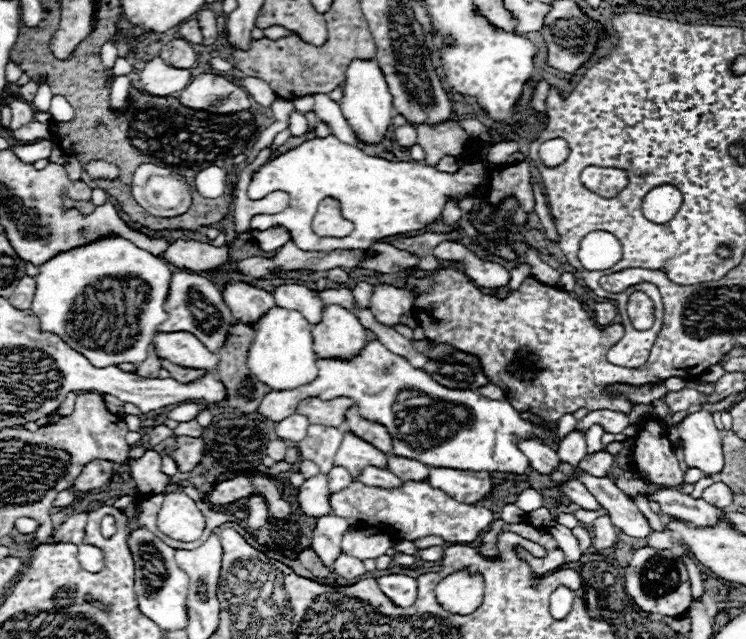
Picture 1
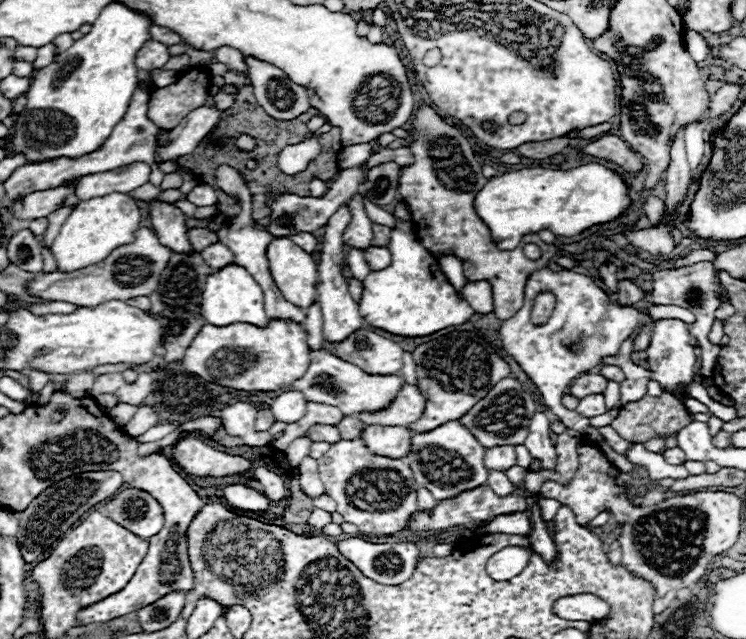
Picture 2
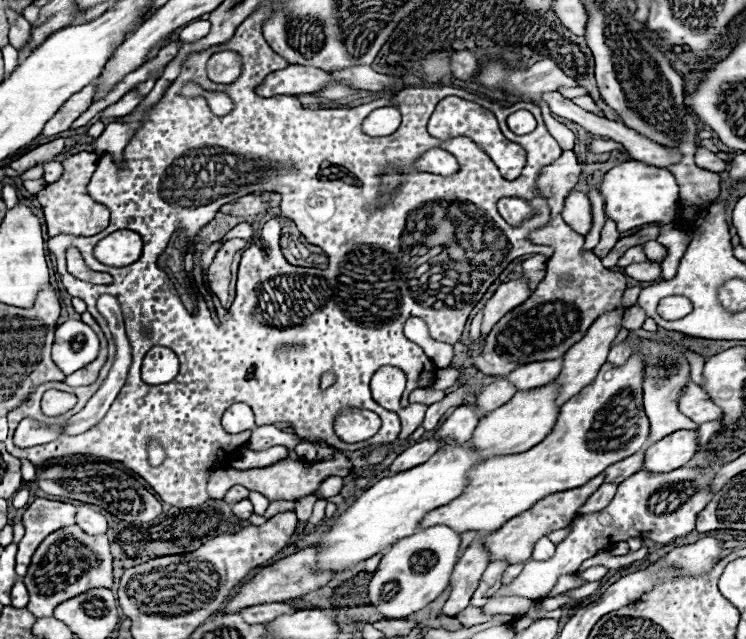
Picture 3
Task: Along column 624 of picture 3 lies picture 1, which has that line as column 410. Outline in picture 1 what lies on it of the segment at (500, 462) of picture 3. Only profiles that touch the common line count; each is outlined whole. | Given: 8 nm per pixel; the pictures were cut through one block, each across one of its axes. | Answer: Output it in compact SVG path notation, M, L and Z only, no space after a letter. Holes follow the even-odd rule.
M378 340L366 342L364 350L352 358L352 360L340 360L340 358L316 358L318 364L318 376L294 390L280 390L280 392L268 392L264 396L258 412L272 420L280 422L284 416L290 416L296 412L296 406L300 400L316 396L322 400L332 398L352 398L356 406L360 408L360 414L368 420L376 420L392 432L392 444L398 456L412 456L414 460L420 460L426 466L442 466L442 468L460 468L460 470L480 470L480 472L504 472L504 474L524 474L530 466L530 460L520 452L518 440L534 438L548 444L554 452L558 450L558 442L552 434L552 430L546 424L536 424L520 418L520 412L512 408L506 400L490 400L478 392L456 392L450 388L440 388L424 370L414 368L404 356L398 356L390 352L386 346L382 346Z

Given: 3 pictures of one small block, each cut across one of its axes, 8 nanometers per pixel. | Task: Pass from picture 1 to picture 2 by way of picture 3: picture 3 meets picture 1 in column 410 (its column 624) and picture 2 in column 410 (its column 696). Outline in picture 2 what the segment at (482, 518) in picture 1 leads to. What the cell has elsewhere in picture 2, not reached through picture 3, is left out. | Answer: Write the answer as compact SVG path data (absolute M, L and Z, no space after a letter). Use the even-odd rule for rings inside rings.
M360 438L338 440L318 460L320 478L326 492L336 500L336 512L350 524L356 524L362 534L390 536L404 530L406 520L418 510L416 480L410 466L400 458L372 454Z

